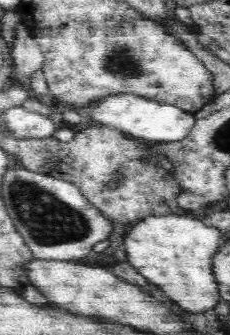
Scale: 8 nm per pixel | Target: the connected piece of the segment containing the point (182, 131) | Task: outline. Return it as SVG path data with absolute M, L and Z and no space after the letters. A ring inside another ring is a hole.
M135 95L115 96L103 101L98 108L92 108L91 119L111 128L119 129L126 135L141 140L169 141L185 138L195 126L193 112L183 110L174 103L159 102L155 99L136 97Z

